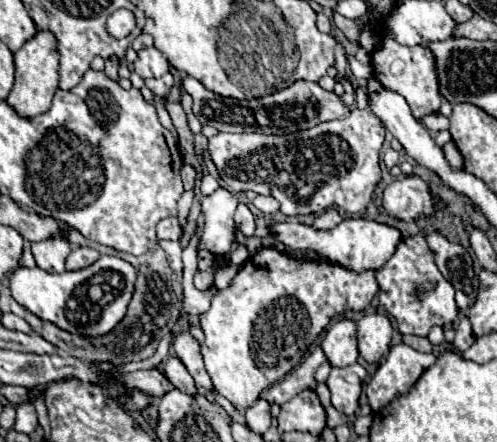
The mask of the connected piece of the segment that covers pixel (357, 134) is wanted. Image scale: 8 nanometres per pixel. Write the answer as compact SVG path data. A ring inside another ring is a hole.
M366 108L352 110L348 118L322 122L310 130L286 136L218 132L208 138L208 152L230 192L258 192L258 182L268 184L270 194L282 204L282 212L298 216L324 212L330 206L346 212L364 212L382 176L378 164L382 144L382 120Z

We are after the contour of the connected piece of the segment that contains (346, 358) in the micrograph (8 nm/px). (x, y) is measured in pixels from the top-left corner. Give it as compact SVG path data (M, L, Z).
M348 318L338 320L332 324L322 340L322 350L330 366L346 368L356 364L358 360L358 344L356 344L356 324Z

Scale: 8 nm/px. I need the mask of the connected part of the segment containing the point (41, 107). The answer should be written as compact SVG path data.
M38 32L32 40L28 40L16 54L14 54L14 64L16 64L16 82L12 92L8 94L6 102L24 118L34 118L46 112L52 104L52 96L58 90L58 50L56 50L56 40L50 32Z

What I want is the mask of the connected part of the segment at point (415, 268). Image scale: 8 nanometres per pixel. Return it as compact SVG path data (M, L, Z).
M422 234L402 238L394 256L376 272L380 284L380 304L388 314L396 318L400 334L426 336L432 326L444 326L458 318L452 284L438 272L434 254L430 252Z

